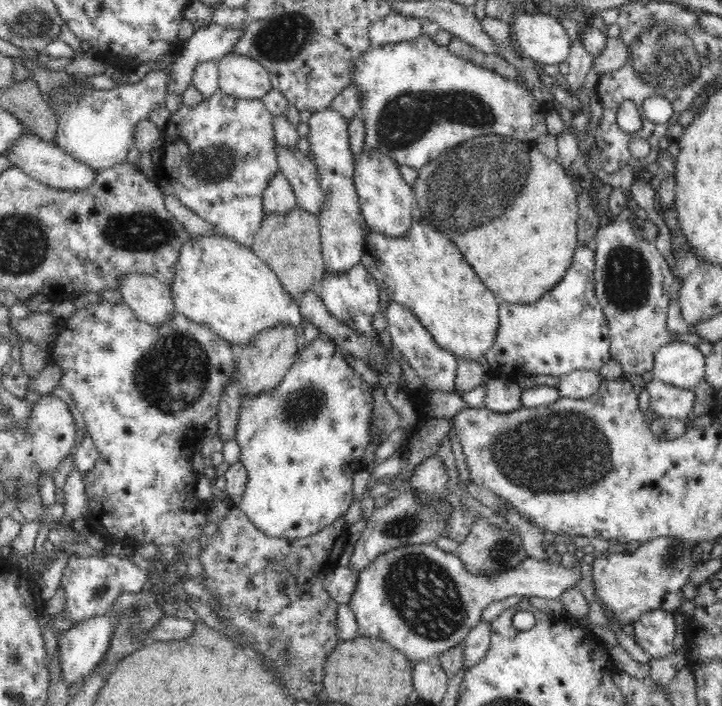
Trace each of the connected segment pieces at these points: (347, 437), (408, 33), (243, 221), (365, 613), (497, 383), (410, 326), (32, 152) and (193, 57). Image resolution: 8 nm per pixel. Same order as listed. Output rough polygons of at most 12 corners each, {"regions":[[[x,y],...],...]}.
{"regions":[[[324,333],[246,397],[237,505],[306,538],[353,501],[373,388]],[[391,12],[372,23],[372,47],[422,35],[422,20]],[[262,99],[171,113],[154,177],[251,248],[279,172]],[[433,543],[358,575],[357,636],[414,665],[508,596],[560,599],[582,577],[532,557],[470,574]],[[494,375],[486,382],[485,407],[506,413],[522,407],[516,380]],[[404,305],[385,312],[392,344],[428,391],[454,393],[459,364]],[[24,133],[4,157],[38,182],[84,190],[93,168]],[[211,22],[181,45],[170,64],[167,94],[193,84],[196,66],[230,54],[245,26]]]}

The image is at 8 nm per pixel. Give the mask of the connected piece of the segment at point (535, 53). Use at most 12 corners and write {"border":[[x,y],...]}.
{"border":[[522,13],[516,42],[536,62],[560,64],[570,38],[560,19]]}

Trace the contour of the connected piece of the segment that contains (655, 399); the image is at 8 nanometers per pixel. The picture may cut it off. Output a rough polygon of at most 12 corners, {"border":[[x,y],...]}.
{"border":[[653,379],[652,417],[686,421],[693,410],[695,392]]}

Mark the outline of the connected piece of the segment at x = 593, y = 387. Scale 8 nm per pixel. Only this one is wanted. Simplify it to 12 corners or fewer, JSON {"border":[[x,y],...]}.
{"border":[[578,370],[560,378],[562,398],[590,399],[603,378],[598,371]]}

